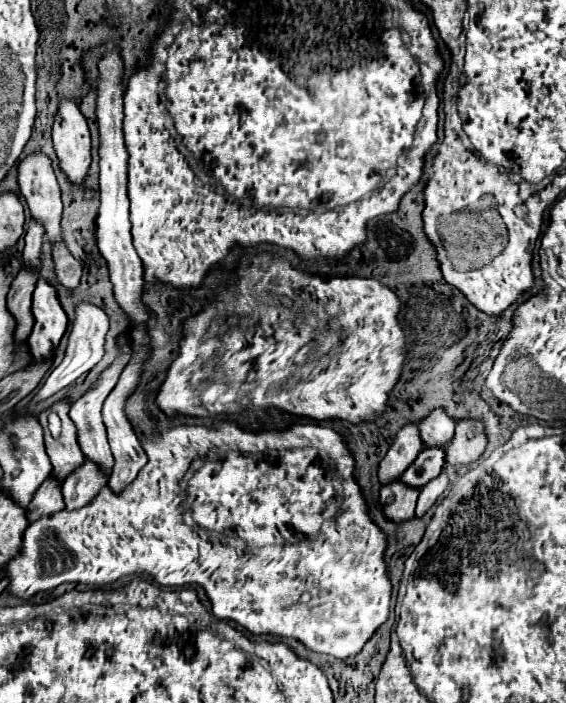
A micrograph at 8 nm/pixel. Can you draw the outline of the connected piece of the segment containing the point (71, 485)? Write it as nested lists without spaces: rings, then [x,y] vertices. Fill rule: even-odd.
[[[85,458],[83,466],[79,466],[79,470],[73,470],[67,482],[63,482],[63,498],[67,510],[75,510],[89,504],[95,498],[95,494],[103,486],[107,486],[107,482],[109,474],[103,474],[103,468],[95,466],[95,462]]]

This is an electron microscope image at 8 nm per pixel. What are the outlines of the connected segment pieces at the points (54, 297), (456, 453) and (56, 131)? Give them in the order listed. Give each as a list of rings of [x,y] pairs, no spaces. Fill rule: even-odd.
[[[41,278],[33,292],[33,316],[35,326],[29,340],[31,354],[35,360],[53,356],[59,340],[63,338],[69,318],[59,302],[59,290],[49,280]]]
[[[459,420],[457,428],[455,428],[455,436],[451,440],[451,444],[447,446],[447,464],[451,466],[461,466],[461,464],[471,464],[477,462],[481,458],[481,454],[487,448],[487,436],[485,436],[485,426],[479,420]],[[471,424],[479,424],[477,426],[477,434],[471,438],[467,436],[467,430],[471,428]]]
[[[69,98],[59,100],[53,124],[53,144],[61,170],[71,182],[81,184],[91,164],[91,138],[85,116]]]

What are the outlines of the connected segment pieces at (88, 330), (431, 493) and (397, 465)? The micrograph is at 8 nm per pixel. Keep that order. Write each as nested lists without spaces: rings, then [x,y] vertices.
[[[85,300],[77,302],[75,322],[73,322],[73,328],[71,328],[69,346],[67,346],[67,350],[65,350],[63,364],[55,366],[55,368],[47,374],[47,378],[45,378],[43,386],[39,388],[35,400],[45,400],[45,398],[53,396],[55,392],[59,392],[59,390],[63,390],[65,386],[73,384],[81,374],[89,372],[89,370],[103,358],[103,354],[105,354],[103,346],[105,346],[105,334],[107,334],[107,332],[109,332],[109,316],[105,314],[105,310],[99,308],[99,306],[95,306],[93,302],[85,302]]]
[[[441,472],[437,478],[433,478],[431,482],[427,482],[427,486],[421,488],[415,516],[423,516],[423,514],[433,506],[433,502],[435,502],[435,500],[445,492],[447,484],[449,484],[449,478],[447,478],[445,472]]]
[[[411,422],[405,424],[397,432],[389,452],[379,464],[379,480],[383,484],[397,480],[421,450],[423,450],[423,440],[419,438],[419,424],[411,424]]]

